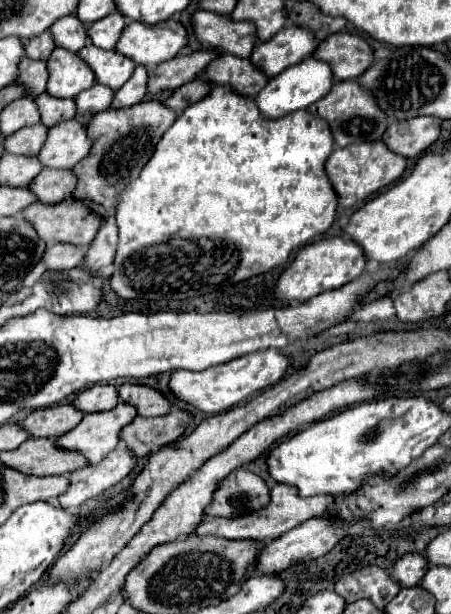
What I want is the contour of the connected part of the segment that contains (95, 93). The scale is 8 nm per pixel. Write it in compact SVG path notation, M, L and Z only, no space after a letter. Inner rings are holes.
M95 84L89 90L79 92L73 100L77 104L77 114L79 116L93 116L93 114L103 112L105 108L111 106L113 90L105 88L103 84Z

